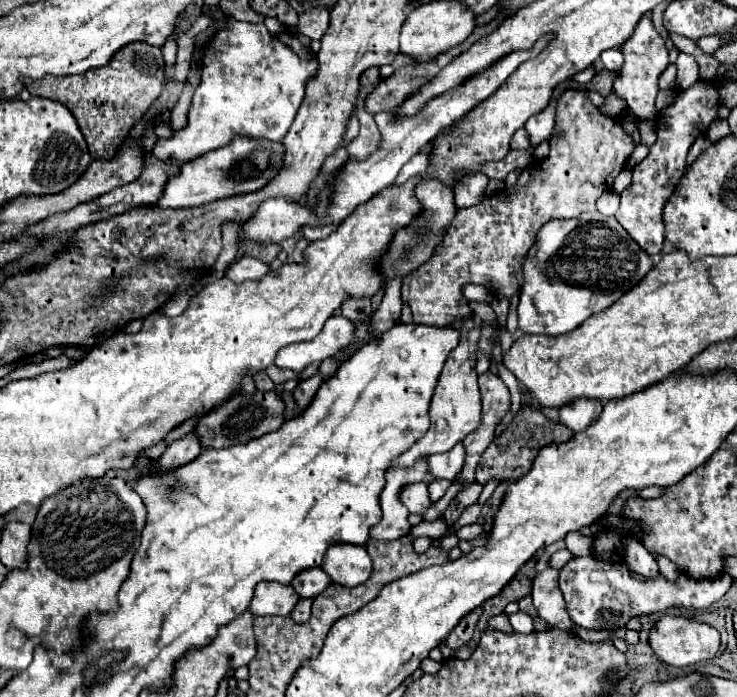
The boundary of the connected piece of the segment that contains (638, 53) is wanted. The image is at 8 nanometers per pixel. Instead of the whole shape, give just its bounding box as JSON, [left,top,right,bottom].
[614,16,668,120]

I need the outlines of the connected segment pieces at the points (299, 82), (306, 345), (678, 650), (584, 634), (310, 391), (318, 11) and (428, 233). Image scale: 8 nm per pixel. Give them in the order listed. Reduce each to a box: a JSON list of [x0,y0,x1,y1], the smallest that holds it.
[[152,16,318,162],[274,314,354,372],[650,616,720,666],[574,628,610,642],[294,374,324,410],[298,6,330,40],[380,180,456,278]]

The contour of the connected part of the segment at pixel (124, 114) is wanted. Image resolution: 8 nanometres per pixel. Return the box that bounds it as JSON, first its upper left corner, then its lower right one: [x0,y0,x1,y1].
[22,44,164,160]

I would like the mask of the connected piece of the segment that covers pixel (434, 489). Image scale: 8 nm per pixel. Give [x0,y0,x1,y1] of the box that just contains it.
[428,480,450,502]

